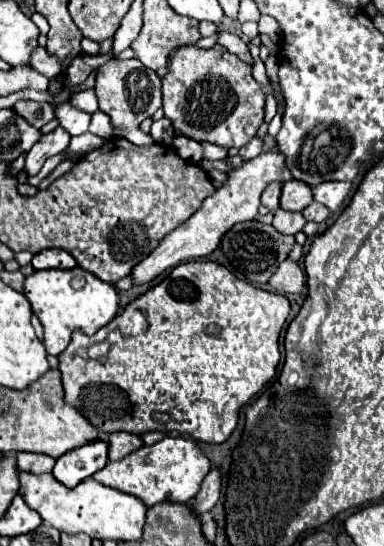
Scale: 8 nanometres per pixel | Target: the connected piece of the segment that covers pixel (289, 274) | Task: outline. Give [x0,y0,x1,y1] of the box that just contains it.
[269,260,305,294]

